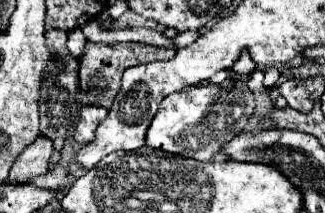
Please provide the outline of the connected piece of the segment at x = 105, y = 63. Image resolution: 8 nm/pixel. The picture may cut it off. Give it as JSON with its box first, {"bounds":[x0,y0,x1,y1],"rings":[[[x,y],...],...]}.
{"bounds":[78,43,174,109],"rings":[[[86,43],[78,77],[80,77],[80,95],[78,101],[82,105],[96,105],[110,109],[114,97],[120,91],[120,79],[122,71],[140,63],[150,63],[150,61],[168,61],[174,57],[174,49],[166,47],[154,47],[154,45],[142,45],[142,43],[116,43],[116,45],[104,45],[104,43]]]}

